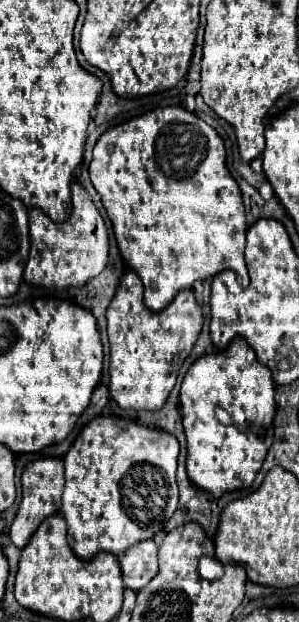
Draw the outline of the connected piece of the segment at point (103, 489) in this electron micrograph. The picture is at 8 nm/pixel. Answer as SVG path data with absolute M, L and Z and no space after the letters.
M99 415L91 419L63 457L65 489L61 511L69 525L69 545L75 555L81 559L91 559L99 551L119 555L137 541L151 539L157 529L163 529L165 521L177 509L177 457L179 441L167 431L143 427L141 423L115 415Z

